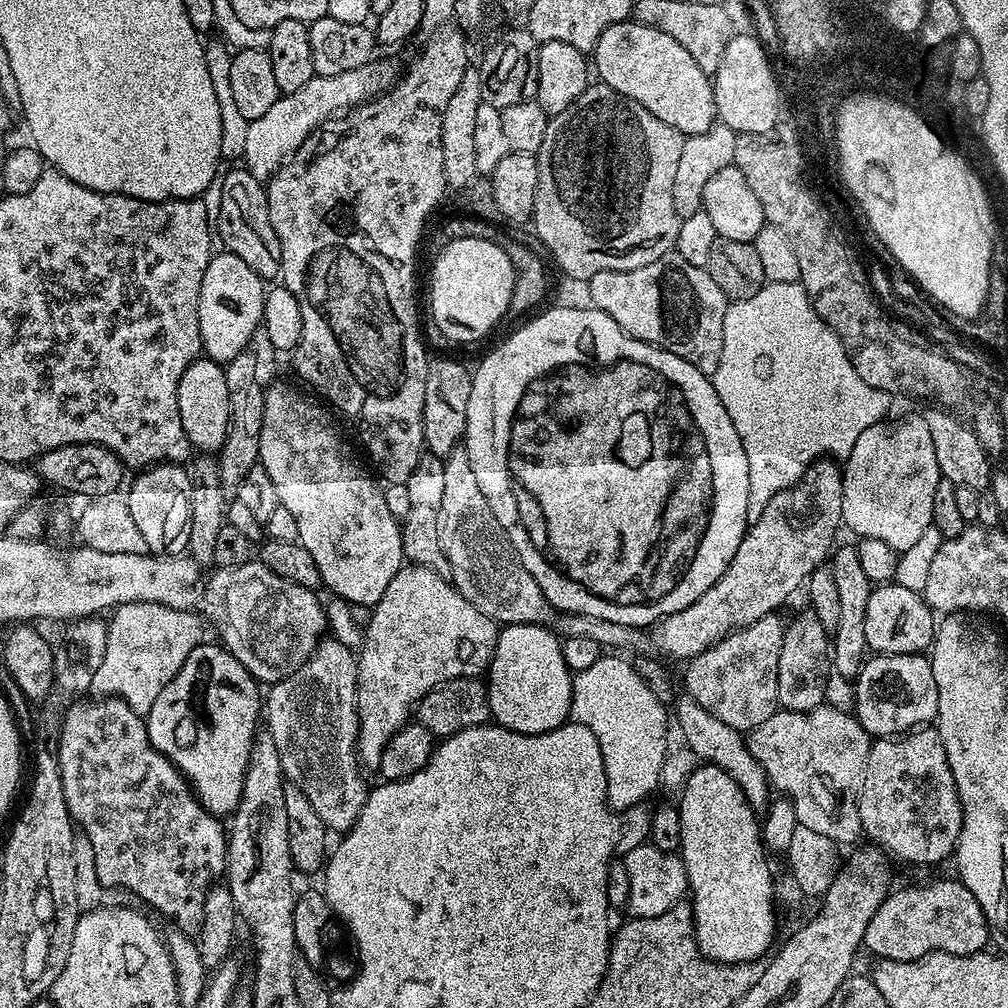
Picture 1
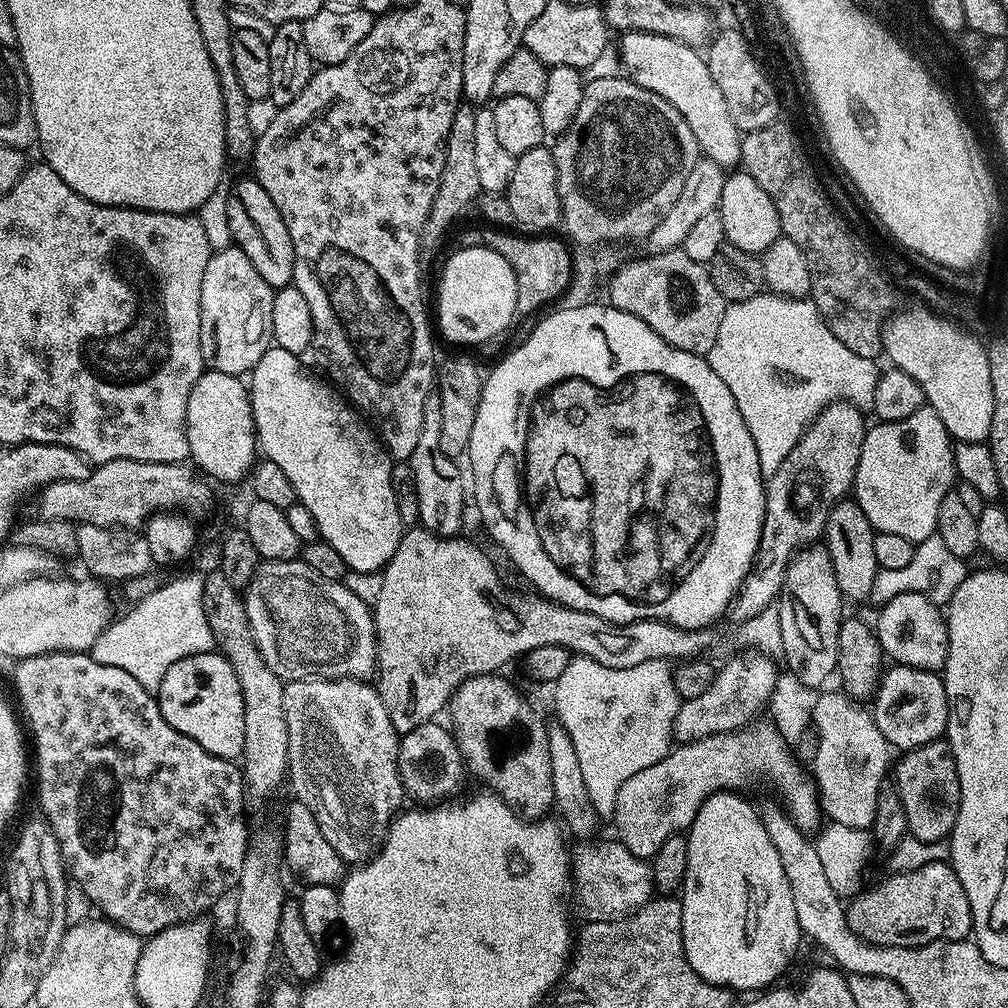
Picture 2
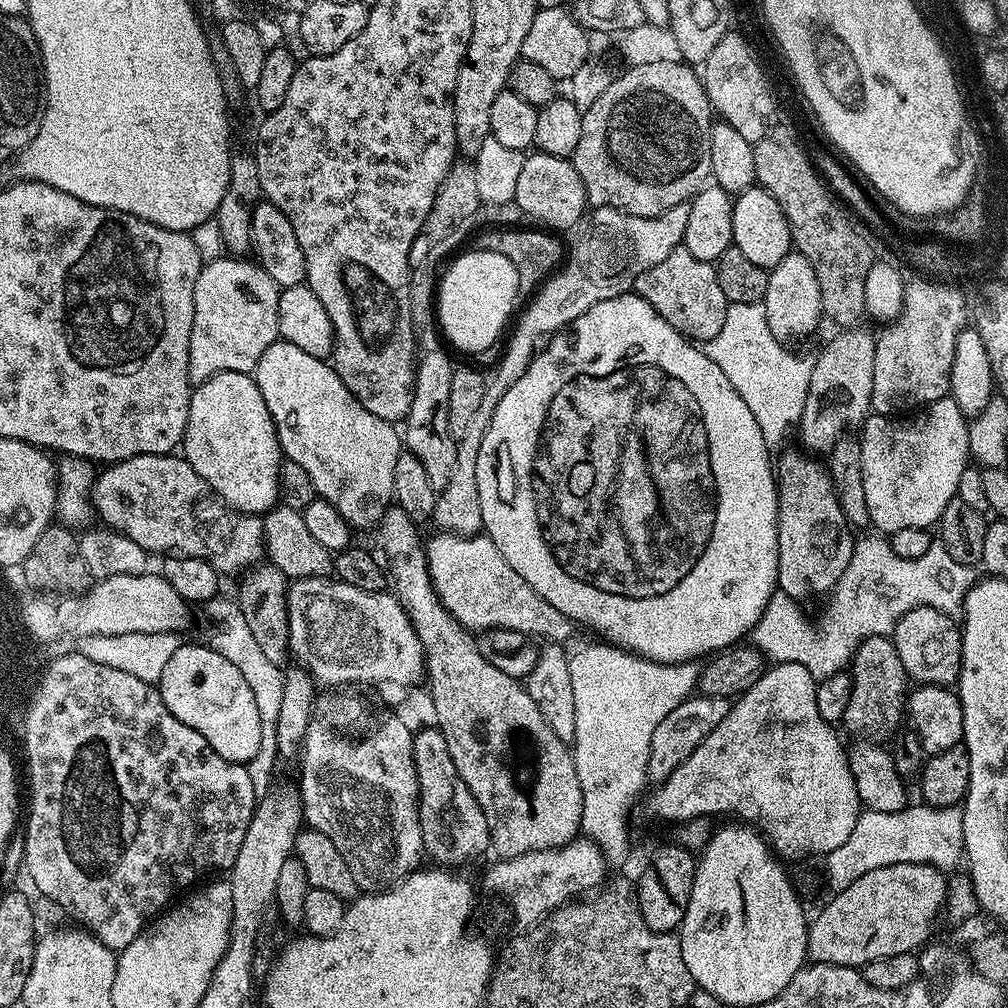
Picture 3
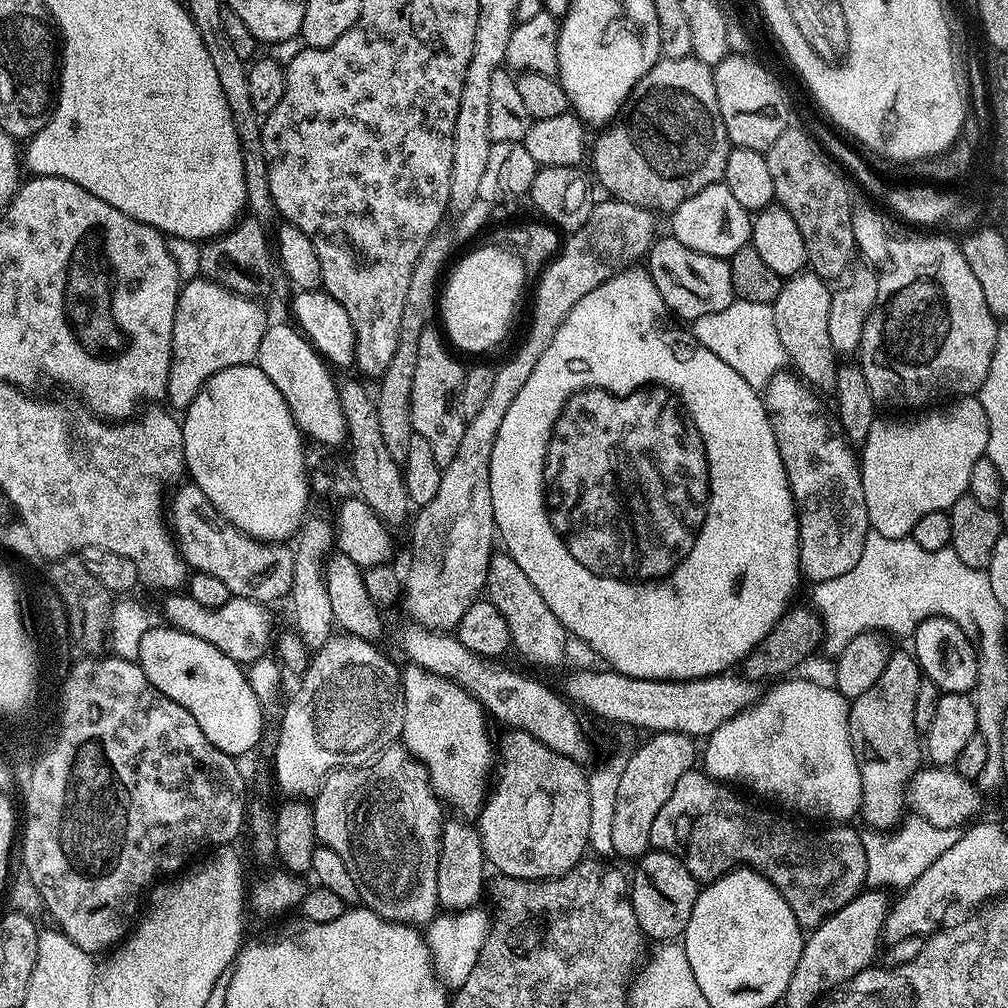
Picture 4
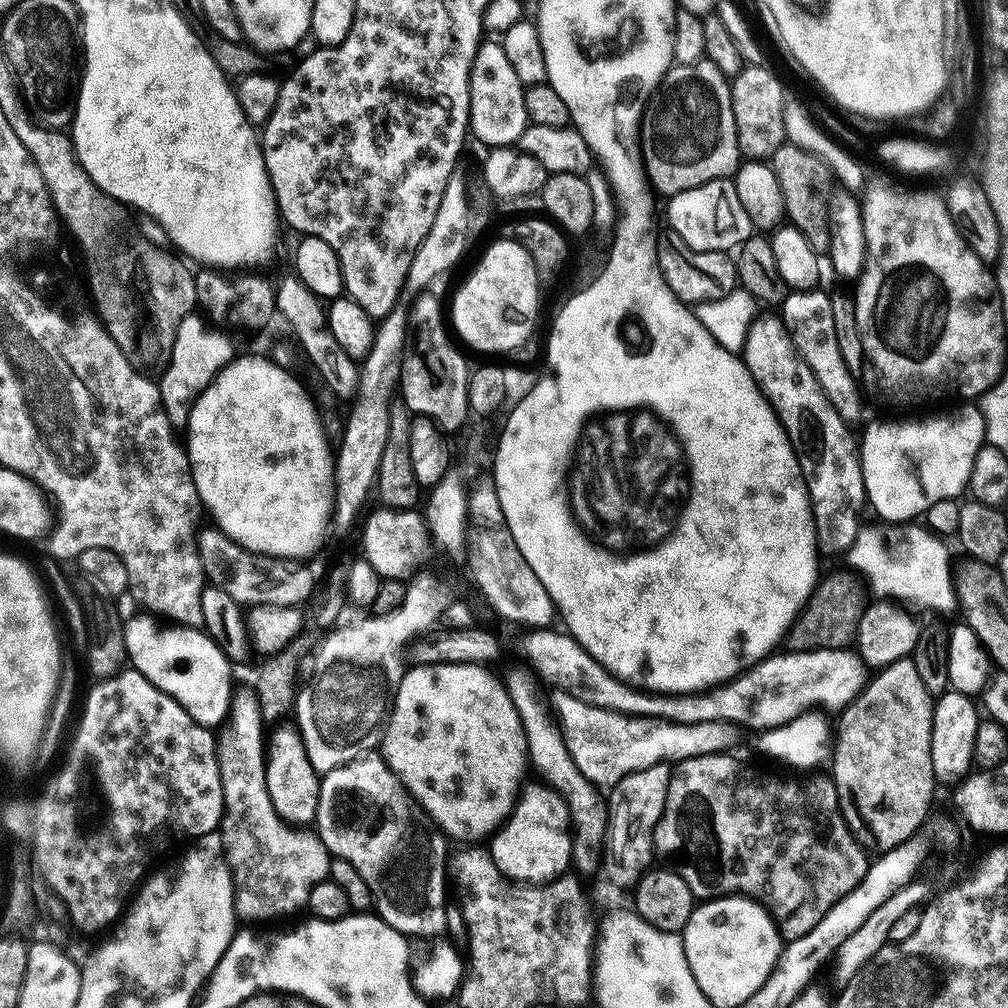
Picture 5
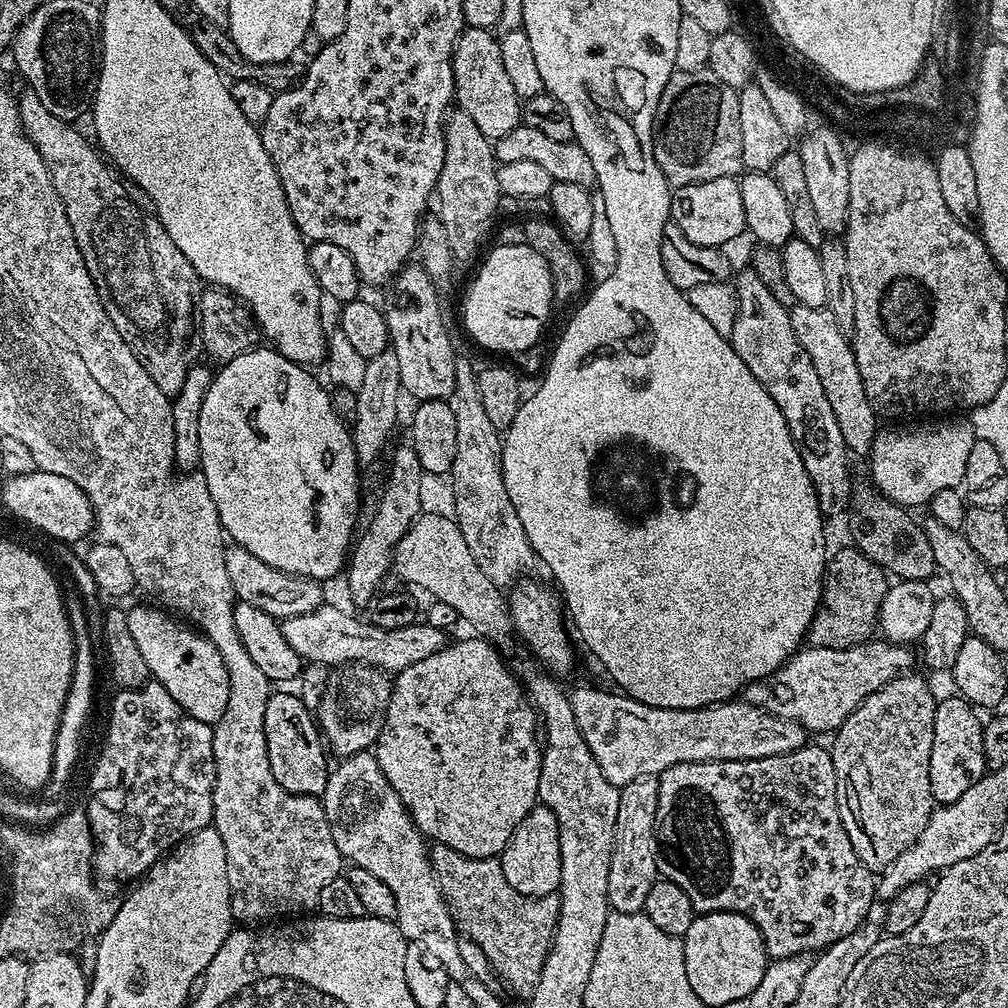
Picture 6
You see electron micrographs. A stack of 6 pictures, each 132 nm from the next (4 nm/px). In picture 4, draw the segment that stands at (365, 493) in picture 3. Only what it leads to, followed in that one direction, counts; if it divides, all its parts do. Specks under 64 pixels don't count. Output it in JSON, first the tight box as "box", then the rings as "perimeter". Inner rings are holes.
{"box":[259,323,348,446],"perimeter":[[[269,323],[260,343],[259,366],[266,378],[270,378],[270,382],[278,386],[278,394],[282,394],[294,422],[309,441],[320,446],[343,445],[348,435],[348,424],[341,404],[342,392],[336,389],[325,358],[289,324]]]}

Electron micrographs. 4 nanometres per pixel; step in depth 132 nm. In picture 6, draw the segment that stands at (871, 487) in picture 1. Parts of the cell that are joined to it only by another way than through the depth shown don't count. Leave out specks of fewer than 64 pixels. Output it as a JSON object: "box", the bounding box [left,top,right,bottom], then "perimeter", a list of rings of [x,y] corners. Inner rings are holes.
{"box":[871,423,976,505],"perimeter":[[[971,423],[940,424],[937,428],[884,428],[872,440],[871,483],[876,491],[891,498],[896,504],[927,505],[938,490],[963,485],[966,461],[976,441]]]}

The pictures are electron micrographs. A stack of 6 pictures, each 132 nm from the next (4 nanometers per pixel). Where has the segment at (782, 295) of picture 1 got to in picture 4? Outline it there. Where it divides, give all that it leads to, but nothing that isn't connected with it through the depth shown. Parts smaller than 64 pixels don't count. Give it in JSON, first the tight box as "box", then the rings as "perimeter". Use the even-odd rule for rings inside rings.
{"box":[690,299,789,390],"perimeter":[[[733,299],[726,310],[718,310],[718,314],[706,314],[691,321],[690,331],[697,342],[710,350],[710,354],[718,354],[726,366],[738,370],[738,374],[742,374],[742,378],[746,378],[746,382],[757,390],[767,388],[768,383],[778,373],[785,371],[789,363],[786,350],[778,338],[778,326],[774,326],[770,304]]]}

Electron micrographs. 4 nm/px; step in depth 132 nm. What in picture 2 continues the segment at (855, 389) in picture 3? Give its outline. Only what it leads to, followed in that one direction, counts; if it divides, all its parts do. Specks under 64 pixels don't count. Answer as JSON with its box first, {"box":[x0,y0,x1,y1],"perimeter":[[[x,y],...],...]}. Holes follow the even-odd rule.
{"box":[730,400,866,622],"perimeter":[[[837,400],[834,404],[827,404],[816,416],[814,423],[802,434],[798,446],[786,454],[786,462],[774,470],[774,474],[767,477],[764,493],[764,525],[758,542],[756,557],[744,585],[736,593],[732,601],[730,616],[739,622],[754,618],[754,614],[762,614],[762,610],[773,607],[777,603],[784,575],[788,563],[796,557],[796,553],[819,541],[824,534],[824,527],[839,500],[845,499],[853,491],[858,458],[862,458],[862,442],[866,431],[864,424],[865,413],[846,400]]]}

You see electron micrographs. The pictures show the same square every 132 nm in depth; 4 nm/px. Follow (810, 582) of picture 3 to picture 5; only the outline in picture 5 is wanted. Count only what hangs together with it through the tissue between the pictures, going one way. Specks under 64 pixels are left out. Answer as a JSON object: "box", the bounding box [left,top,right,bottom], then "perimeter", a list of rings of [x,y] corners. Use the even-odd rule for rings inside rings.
{"box":[742,315,866,557],"perimeter":[[[779,315],[753,321],[742,349],[742,359],[755,378],[756,387],[763,392],[772,409],[776,411],[780,425],[784,427],[784,433],[788,435],[788,440],[796,452],[800,474],[804,477],[804,485],[808,487],[808,502],[812,506],[812,526],[816,535],[817,553],[821,557],[843,557],[852,549],[854,538],[862,526],[860,511],[865,511],[866,508],[860,449],[857,437],[852,437],[852,432],[848,429],[851,428],[849,421],[840,417],[838,410],[834,410],[834,406],[826,398],[822,386],[818,386],[818,378],[814,378],[804,359],[793,348],[792,339],[788,337],[788,331],[784,329],[783,319]]]}

